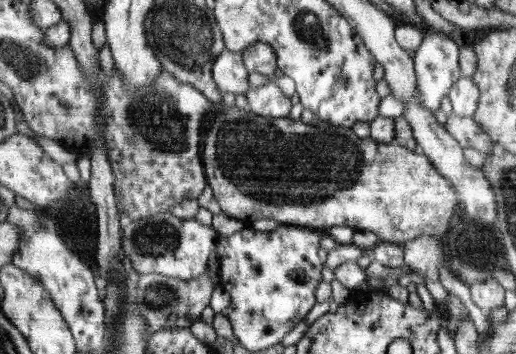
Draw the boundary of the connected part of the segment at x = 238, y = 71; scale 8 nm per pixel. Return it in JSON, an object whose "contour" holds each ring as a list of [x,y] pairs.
{"contour":[[[224,49],[215,60],[213,77],[219,88],[227,94],[246,94],[249,90],[249,74],[242,53]]]}

